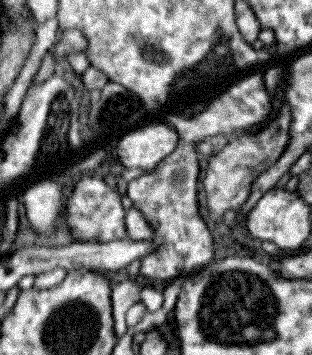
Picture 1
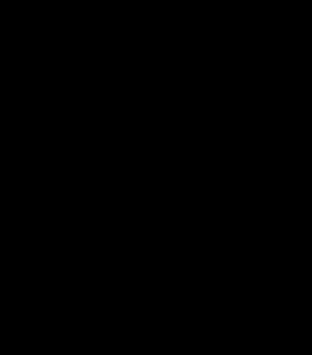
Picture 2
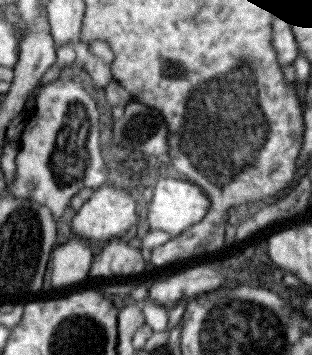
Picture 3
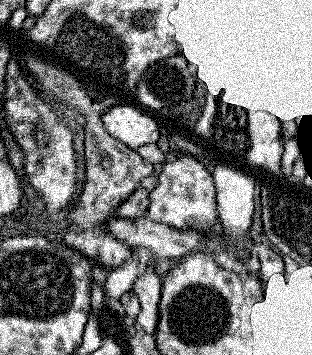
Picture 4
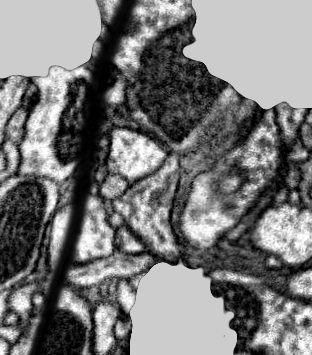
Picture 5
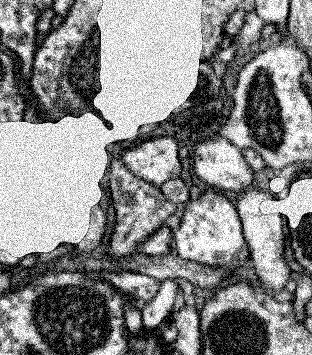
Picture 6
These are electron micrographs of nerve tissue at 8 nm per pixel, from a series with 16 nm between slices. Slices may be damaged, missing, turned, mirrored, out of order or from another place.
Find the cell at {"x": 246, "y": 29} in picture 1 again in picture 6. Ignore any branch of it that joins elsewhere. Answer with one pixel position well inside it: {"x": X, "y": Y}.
{"x": 61, "y": 3}

